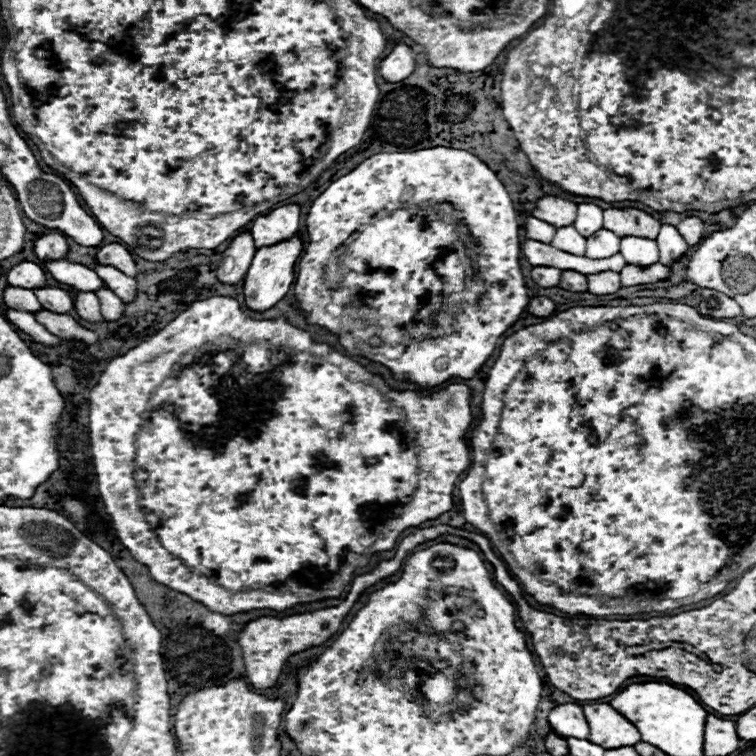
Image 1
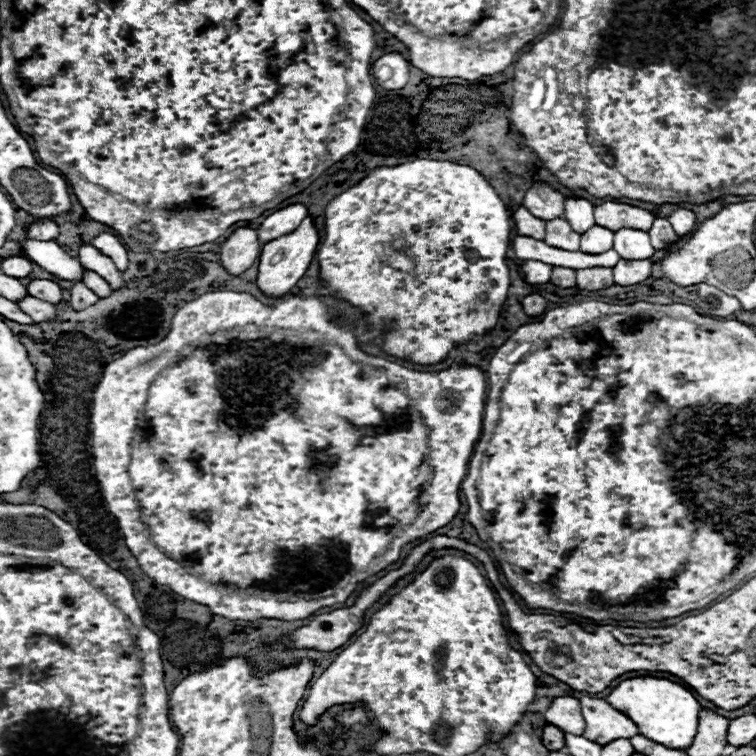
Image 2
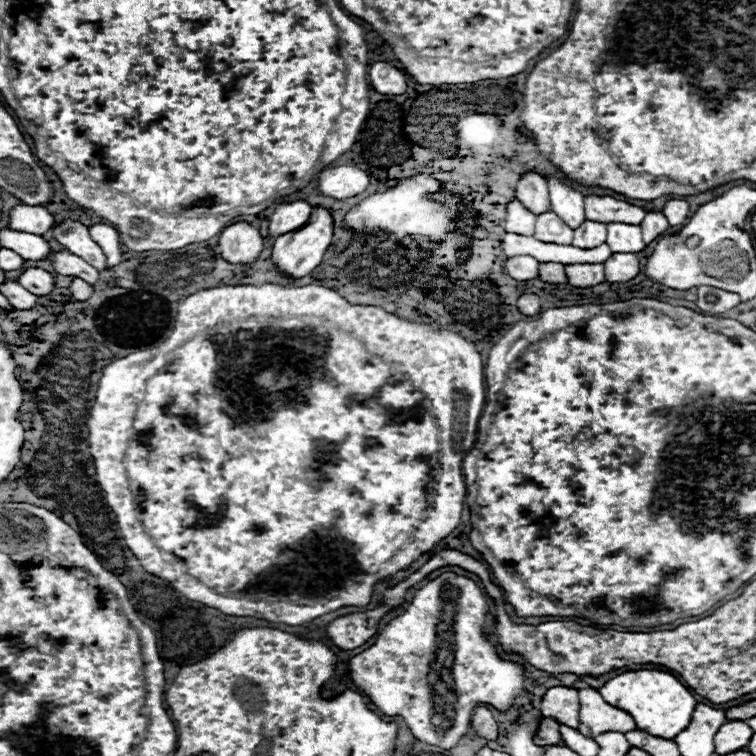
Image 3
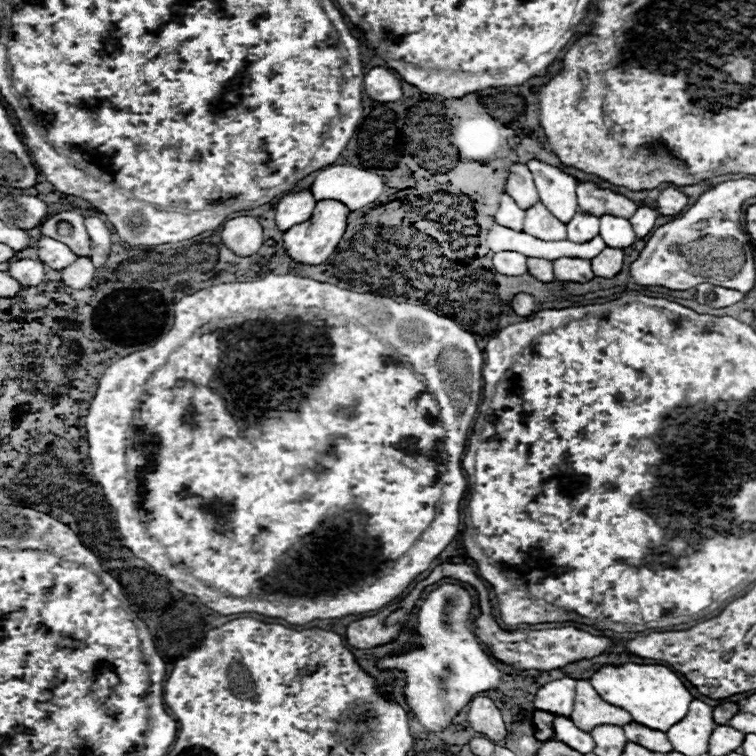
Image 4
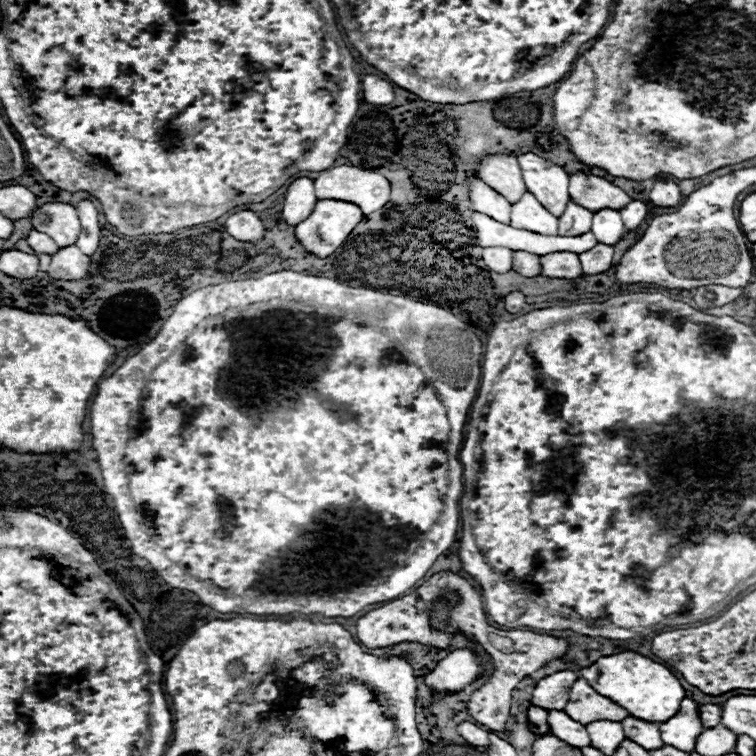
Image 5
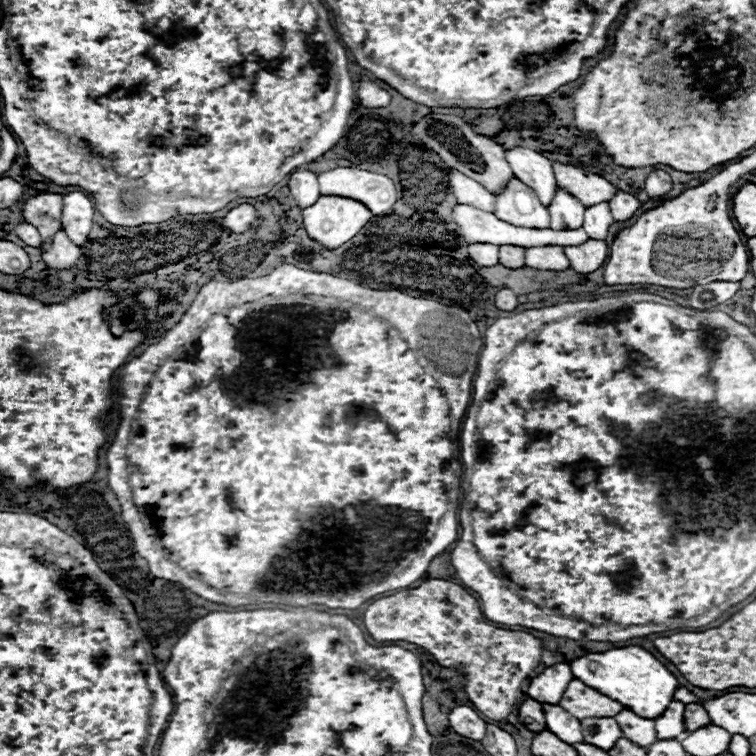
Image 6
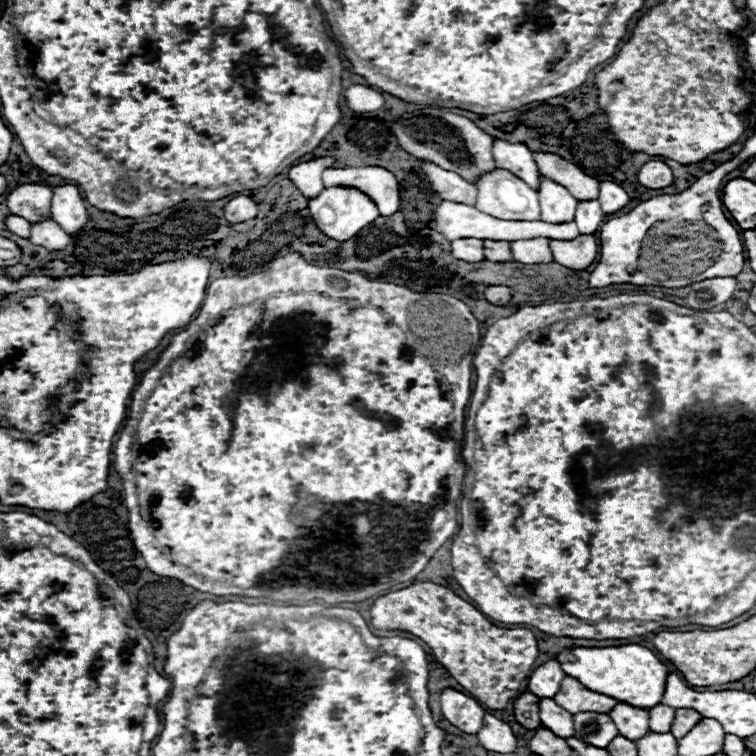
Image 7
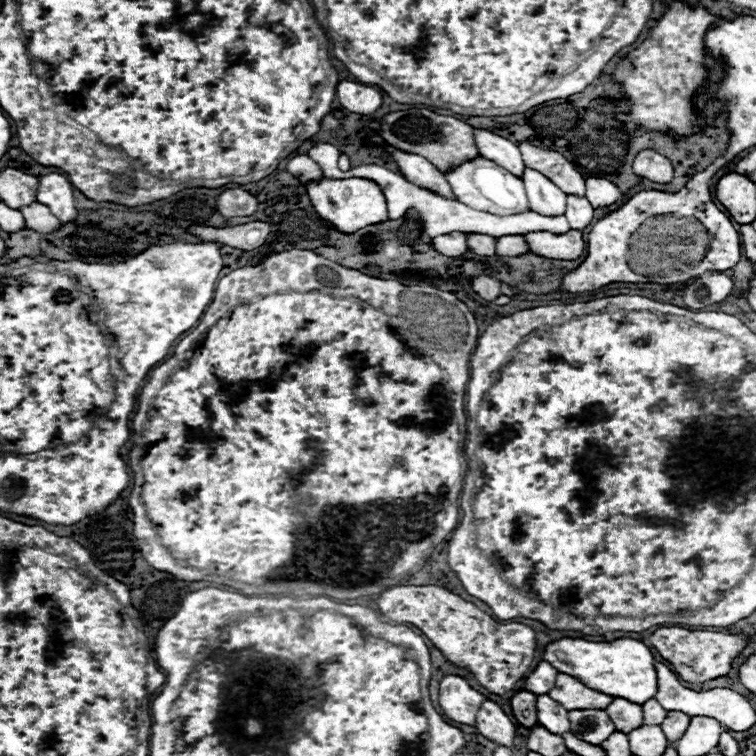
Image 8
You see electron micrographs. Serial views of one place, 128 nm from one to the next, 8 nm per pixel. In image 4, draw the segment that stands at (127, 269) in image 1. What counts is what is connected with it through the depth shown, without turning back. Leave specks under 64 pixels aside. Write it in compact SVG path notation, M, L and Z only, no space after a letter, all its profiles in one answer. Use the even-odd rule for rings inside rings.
M86 216L84 226L86 226L86 232L88 232L90 240L92 240L90 260L94 262L96 268L100 268L106 262L108 254L110 254L110 246L112 246L110 230L106 228L106 224L98 216Z

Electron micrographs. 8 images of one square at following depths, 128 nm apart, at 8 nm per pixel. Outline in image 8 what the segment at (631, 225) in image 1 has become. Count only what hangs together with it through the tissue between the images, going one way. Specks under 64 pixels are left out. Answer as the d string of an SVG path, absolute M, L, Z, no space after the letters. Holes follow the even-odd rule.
M518 142L522 160L528 168L534 168L542 172L546 178L550 178L562 192L584 196L584 178L574 170L574 166L558 152L536 148L528 142Z

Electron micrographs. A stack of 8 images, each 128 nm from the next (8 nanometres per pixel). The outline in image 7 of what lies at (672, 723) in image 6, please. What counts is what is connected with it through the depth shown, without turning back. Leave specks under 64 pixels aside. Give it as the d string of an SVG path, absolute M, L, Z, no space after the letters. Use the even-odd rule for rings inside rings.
M654 706L648 710L650 714L650 730L652 732L670 732L670 724L674 720L674 710L670 706Z

